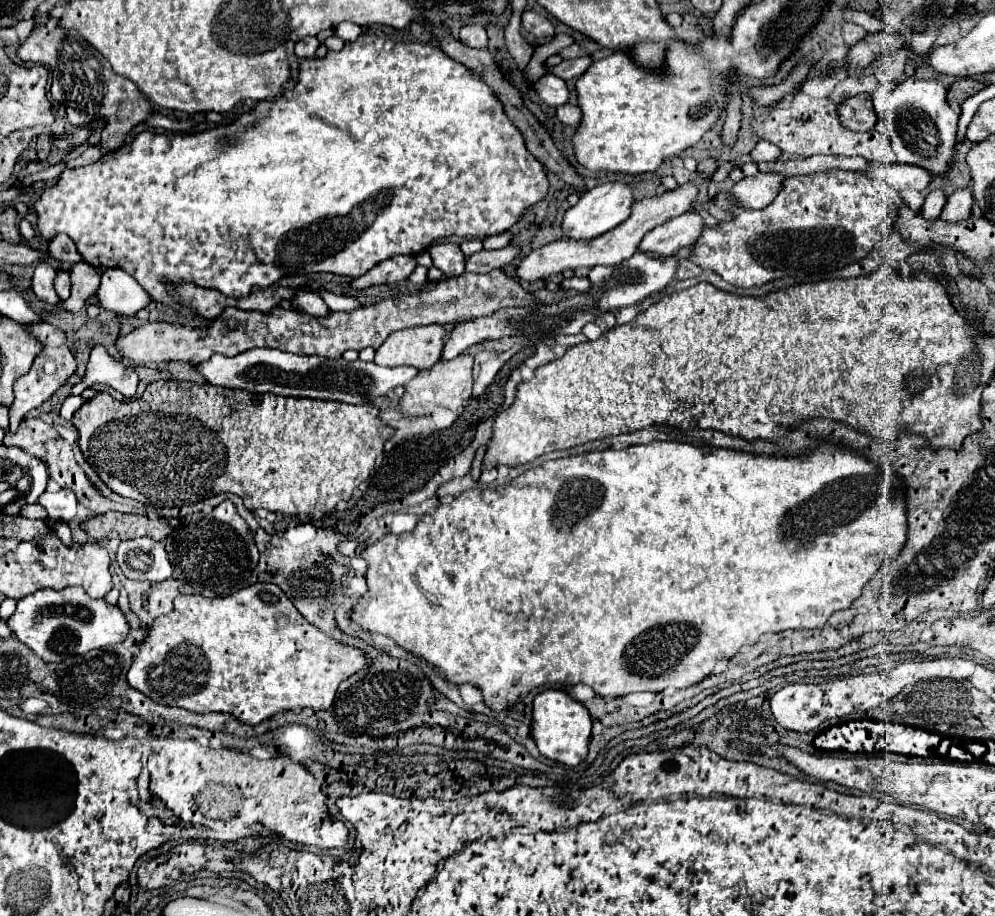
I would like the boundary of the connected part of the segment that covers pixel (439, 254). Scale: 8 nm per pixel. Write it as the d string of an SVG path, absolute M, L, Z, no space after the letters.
M435 243L429 249L433 265L441 269L447 277L457 277L465 271L465 255L455 243Z

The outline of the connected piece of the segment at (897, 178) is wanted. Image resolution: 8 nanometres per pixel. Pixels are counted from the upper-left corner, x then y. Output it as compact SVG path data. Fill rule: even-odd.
M899 163L869 167L867 171L863 171L863 175L869 175L873 179L881 179L897 191L903 191L903 189L923 191L931 181L931 175L925 169L913 167L913 165L899 165Z

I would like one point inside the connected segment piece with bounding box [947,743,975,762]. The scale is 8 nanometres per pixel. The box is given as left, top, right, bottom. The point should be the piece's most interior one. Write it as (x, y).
(955, 751)

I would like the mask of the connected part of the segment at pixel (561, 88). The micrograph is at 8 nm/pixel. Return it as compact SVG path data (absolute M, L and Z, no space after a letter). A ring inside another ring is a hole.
M543 75L535 85L535 91L539 93L541 101L551 105L551 107L559 107L563 103L569 101L569 89L567 89L567 83L563 79L559 79L557 75Z

